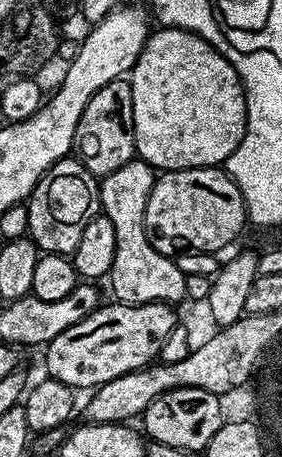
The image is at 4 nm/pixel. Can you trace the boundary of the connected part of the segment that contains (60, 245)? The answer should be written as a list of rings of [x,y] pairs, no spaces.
[[[67,156],[60,159],[36,184],[25,203],[28,212],[29,237],[34,239],[39,251],[47,254],[73,255],[76,244],[88,220],[98,217],[100,213],[100,182],[77,157]]]

